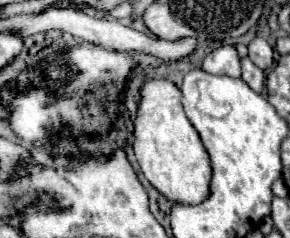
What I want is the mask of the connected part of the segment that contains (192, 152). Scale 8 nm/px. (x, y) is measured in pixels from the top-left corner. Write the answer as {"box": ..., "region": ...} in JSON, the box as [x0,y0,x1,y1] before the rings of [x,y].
{"box":[134,80,212,204],"region":[[[148,80],[140,88],[140,104],[134,118],[134,154],[146,180],[170,202],[198,204],[208,196],[212,178],[208,152],[182,110],[182,92],[170,80]]]}

